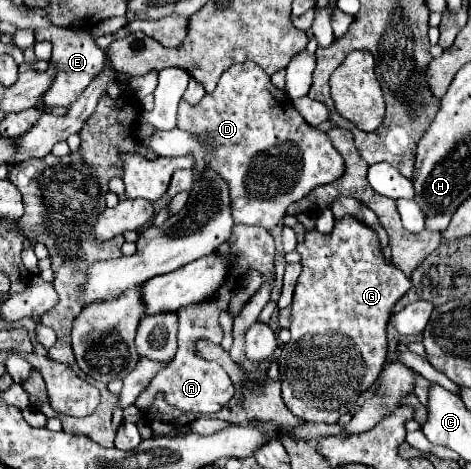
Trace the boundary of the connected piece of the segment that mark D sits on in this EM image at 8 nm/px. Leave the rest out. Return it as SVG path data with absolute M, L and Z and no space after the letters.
M237 63L227 69L219 79L217 89L205 95L201 103L189 105L181 101L177 125L179 129L193 133L201 141L207 141L207 163L229 183L235 223L257 225L271 231L283 221L291 203L311 193L311 189L327 185L331 181L339 181L339 177L343 177L345 161L341 153L331 145L327 133L309 125L293 107L289 95L283 89L277 89L271 83L271 77L263 73L263 69L259 69L259 65L255 63Z

